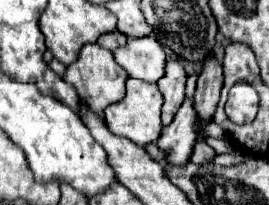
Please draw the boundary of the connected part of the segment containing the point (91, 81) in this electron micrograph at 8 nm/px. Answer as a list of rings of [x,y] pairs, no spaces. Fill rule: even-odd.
[[[86,44],[80,50],[78,58],[66,66],[62,80],[76,88],[76,92],[82,96],[82,100],[88,104],[90,110],[94,110],[96,114],[102,114],[106,106],[120,102],[124,98],[124,82],[128,80],[128,74],[124,72],[124,68],[120,68],[114,62],[114,56],[110,50],[100,48],[98,44]]]

